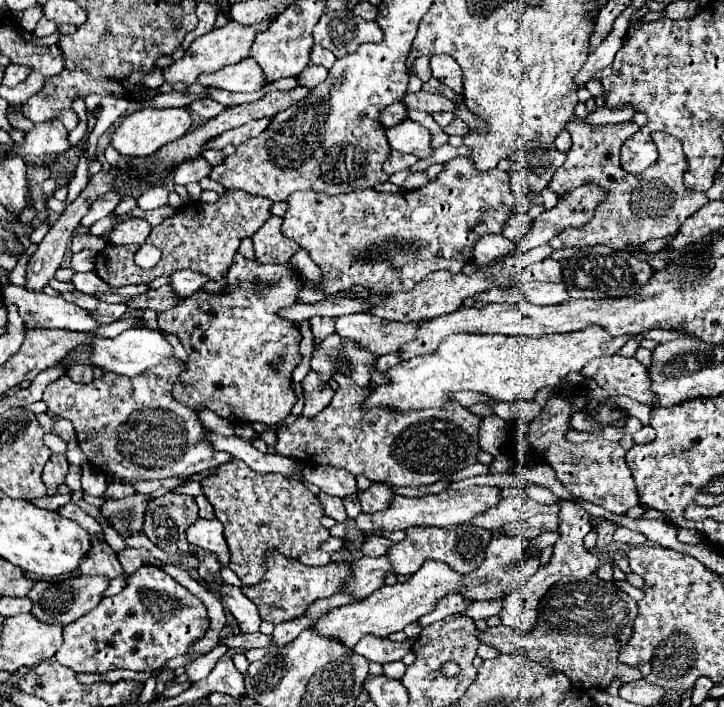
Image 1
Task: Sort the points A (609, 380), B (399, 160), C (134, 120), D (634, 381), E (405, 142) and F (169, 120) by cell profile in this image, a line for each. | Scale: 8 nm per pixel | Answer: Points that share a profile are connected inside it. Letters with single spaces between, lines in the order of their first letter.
A D
B
C F
E

